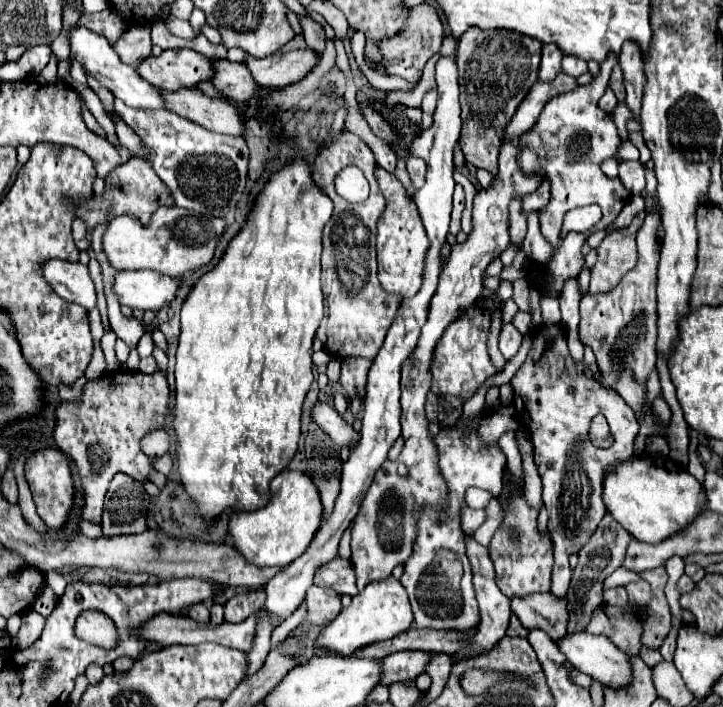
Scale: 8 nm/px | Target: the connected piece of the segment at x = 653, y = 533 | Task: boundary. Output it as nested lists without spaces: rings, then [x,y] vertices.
[[[632,456],[626,462],[618,462],[606,472],[602,500],[612,518],[636,540],[658,544],[670,534],[686,528],[700,512],[706,500],[704,486],[688,472],[666,470],[662,458]]]

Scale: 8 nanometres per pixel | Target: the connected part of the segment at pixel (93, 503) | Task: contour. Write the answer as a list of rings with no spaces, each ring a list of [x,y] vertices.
[[[156,368],[152,376],[140,372],[108,372],[98,380],[88,380],[84,386],[82,402],[62,402],[56,410],[58,422],[54,430],[56,446],[68,454],[80,474],[86,506],[82,510],[84,520],[100,522],[102,500],[108,492],[108,484],[114,474],[130,474],[136,480],[146,482],[152,470],[150,458],[142,454],[140,440],[144,434],[158,430],[166,424],[168,416],[170,388],[162,368]]]

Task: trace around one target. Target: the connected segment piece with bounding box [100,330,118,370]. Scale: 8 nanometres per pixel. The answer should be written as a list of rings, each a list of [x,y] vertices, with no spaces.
[[[108,330],[104,336],[102,336],[102,350],[104,350],[104,356],[106,356],[106,362],[108,362],[108,370],[118,370],[116,368],[116,360],[114,360],[114,342],[116,342],[116,334],[112,330]]]

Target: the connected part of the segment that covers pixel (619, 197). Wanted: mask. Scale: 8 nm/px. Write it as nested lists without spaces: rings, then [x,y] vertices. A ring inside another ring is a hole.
[[[608,54],[606,62],[600,64],[600,72],[592,78],[590,84],[578,86],[576,90],[566,92],[564,96],[552,98],[544,106],[534,128],[524,134],[524,140],[538,154],[542,154],[544,178],[550,180],[550,186],[552,186],[550,202],[546,208],[540,210],[540,228],[542,228],[542,236],[550,244],[558,246],[558,252],[552,256],[552,260],[550,260],[550,264],[546,264],[546,268],[540,268],[542,274],[538,276],[538,280],[544,280],[548,276],[552,278],[552,288],[548,288],[550,296],[558,296],[566,278],[576,278],[584,266],[584,256],[582,256],[580,248],[586,240],[586,234],[568,232],[566,240],[560,240],[564,214],[572,208],[580,208],[580,206],[586,206],[590,202],[604,202],[604,216],[598,224],[594,224],[588,230],[588,234],[590,234],[590,232],[602,230],[610,222],[614,222],[630,198],[630,194],[626,194],[626,188],[622,186],[622,182],[618,178],[608,178],[600,170],[602,160],[614,158],[620,144],[622,144],[622,140],[616,132],[616,126],[612,122],[612,116],[598,108],[598,100],[602,98],[602,94],[608,86],[608,78],[610,78],[614,64],[618,64],[618,56]],[[564,262],[566,262],[566,266],[564,266]]]

